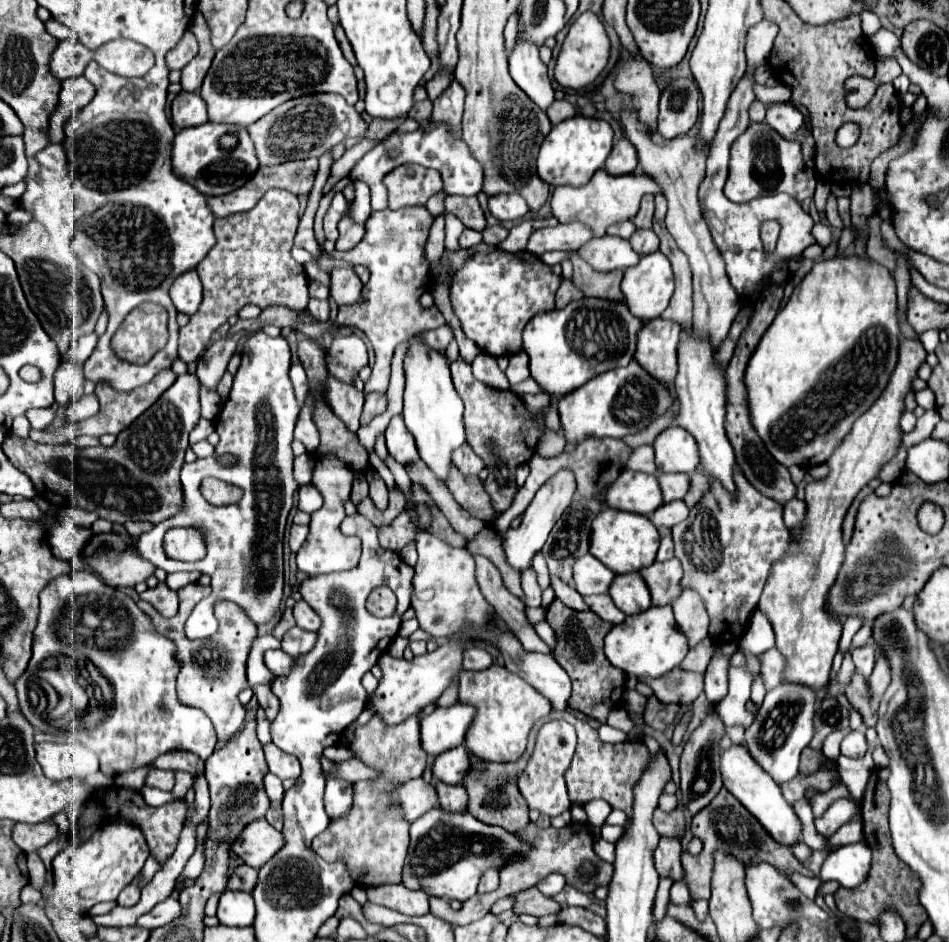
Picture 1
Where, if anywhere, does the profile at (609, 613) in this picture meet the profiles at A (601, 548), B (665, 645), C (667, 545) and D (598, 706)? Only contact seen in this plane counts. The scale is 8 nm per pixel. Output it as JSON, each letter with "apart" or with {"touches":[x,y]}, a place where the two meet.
{"A":"apart","B":{"touches":[621,622]},"C":"apart","D":{"touches":[600,617]}}

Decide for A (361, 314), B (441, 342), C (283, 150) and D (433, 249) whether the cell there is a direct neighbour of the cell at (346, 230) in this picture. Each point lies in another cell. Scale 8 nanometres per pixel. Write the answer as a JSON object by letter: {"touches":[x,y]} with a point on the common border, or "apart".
{"A":{"touches":[358,241]},"B":"apart","C":"apart","D":"apart"}

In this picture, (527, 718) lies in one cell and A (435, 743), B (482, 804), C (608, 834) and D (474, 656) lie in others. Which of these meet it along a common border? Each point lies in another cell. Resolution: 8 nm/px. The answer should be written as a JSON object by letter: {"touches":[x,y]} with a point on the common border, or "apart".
{"A":{"touches":[474,717]},"B":{"touches":[503,762]},"C":"apart","D":{"touches":[477,671]}}

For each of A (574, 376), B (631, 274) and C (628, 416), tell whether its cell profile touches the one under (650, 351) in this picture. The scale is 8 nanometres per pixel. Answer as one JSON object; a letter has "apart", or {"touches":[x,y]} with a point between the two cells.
{"A":{"touches":[636,339]},"B":{"touches":[653,318]},"C":{"touches":[651,374]}}

